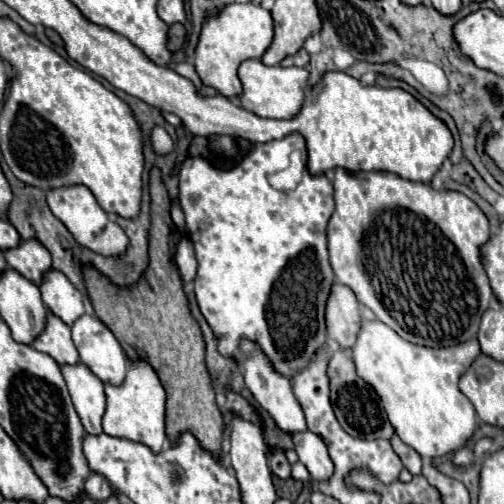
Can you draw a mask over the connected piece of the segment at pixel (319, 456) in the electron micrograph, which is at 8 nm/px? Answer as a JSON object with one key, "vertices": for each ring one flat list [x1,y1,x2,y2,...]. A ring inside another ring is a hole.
{"vertices":[[305,430,305,432,293,434,293,442,295,442,295,452,299,460,307,466,315,482,327,480,333,474,333,462,329,458,327,446,321,440,321,436,317,436,311,430]]}

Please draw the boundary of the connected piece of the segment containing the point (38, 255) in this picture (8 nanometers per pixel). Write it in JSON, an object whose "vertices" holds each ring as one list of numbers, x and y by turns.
{"vertices":[[37,238,21,240,19,246,7,248,3,250,3,254,7,266,15,268,35,284,41,284,41,276,51,268,51,254]]}

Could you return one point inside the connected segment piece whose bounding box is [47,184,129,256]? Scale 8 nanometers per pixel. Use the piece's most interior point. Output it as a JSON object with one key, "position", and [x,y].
{"position":[75,206]}

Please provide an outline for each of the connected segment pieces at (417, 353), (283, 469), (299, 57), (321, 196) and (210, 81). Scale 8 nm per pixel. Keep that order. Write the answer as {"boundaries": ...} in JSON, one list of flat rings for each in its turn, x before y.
{"boundaries":[[[361,322,361,330,351,348,357,374,377,392,397,436,425,458,443,456,463,448,477,428,473,404,463,396,457,382,473,364,481,348,477,338,447,348,427,348,403,340,387,324]],[[271,448,269,454,269,468,273,474,277,474,279,478,289,478,291,476,291,464,285,458,285,452,281,448]],[[301,48,297,54,293,54,293,56,287,56,283,62,281,62,281,66,307,66,309,64,309,54,307,54,307,50,305,48]],[[297,132,281,140,251,144,247,156,233,160,233,164,219,164,205,156,189,156,179,172,179,204,199,264,195,296,219,340,219,352,223,356,237,356,237,344,247,336,263,348,277,372,287,378,293,376,297,368,305,368,309,356,325,344,327,332,323,312,329,288,335,282,325,248,325,224,333,214,333,184,327,174,303,176,303,182,293,192,273,190,267,182,267,174,289,164,291,150,305,152,305,138]],[[227,4,217,14,207,14,203,18,199,44,195,48,195,70,203,84,213,86,219,94,233,98,241,94,241,80,237,68,243,60,261,58,273,40,273,18,269,10,259,4]]]}

